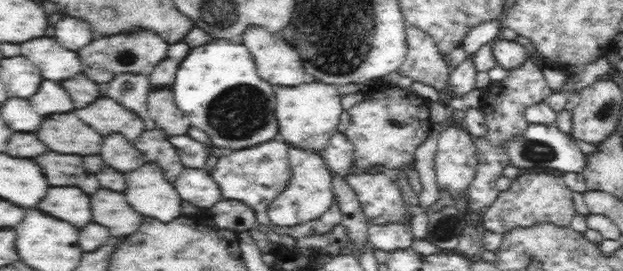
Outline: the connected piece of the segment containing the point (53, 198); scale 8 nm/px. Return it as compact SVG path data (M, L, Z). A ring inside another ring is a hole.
M50 188L34 210L40 210L56 220L64 220L76 228L84 228L92 222L90 200L80 188Z

